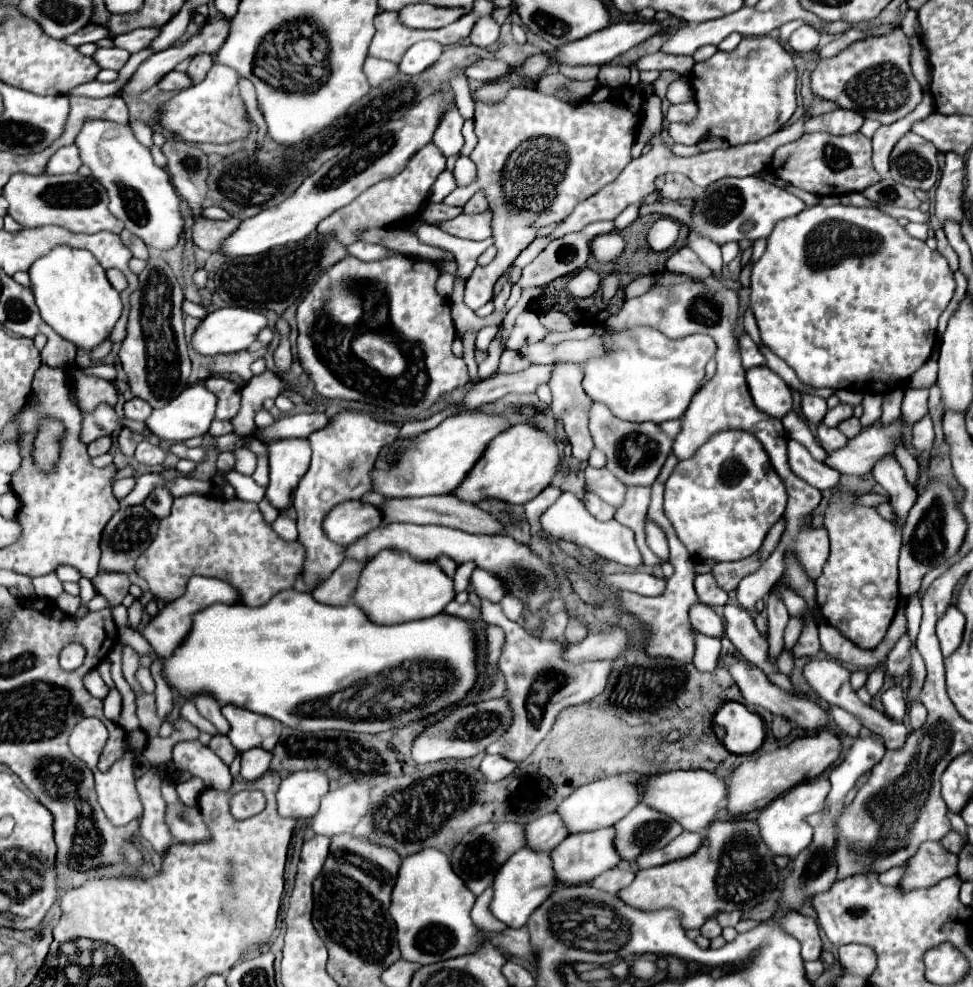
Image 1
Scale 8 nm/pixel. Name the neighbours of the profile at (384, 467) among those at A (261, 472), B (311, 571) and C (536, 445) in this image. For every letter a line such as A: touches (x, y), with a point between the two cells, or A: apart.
A: apart
B: touches (376, 459)
C: touches (479, 458)

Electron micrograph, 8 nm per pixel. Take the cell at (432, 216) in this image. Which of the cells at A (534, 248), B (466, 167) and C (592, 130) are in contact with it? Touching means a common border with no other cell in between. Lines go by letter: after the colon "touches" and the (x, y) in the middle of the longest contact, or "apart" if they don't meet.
A: apart
B: apart
C: touches (452, 206)

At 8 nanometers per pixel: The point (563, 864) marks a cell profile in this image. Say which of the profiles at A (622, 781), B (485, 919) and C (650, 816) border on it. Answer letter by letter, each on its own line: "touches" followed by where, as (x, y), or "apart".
A: touches (590, 831)
B: apart
C: touches (613, 845)

